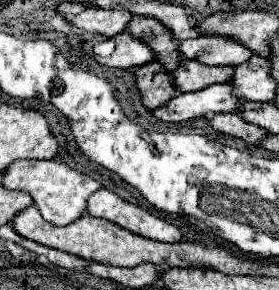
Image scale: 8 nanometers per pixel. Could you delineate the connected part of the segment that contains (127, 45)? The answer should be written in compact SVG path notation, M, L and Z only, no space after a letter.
M119 33L113 37L117 43L117 49L109 57L95 57L97 63L107 65L107 67L119 67L119 69L129 69L129 67L139 67L149 61L153 61L153 49L145 45L139 37L133 37L129 33Z

